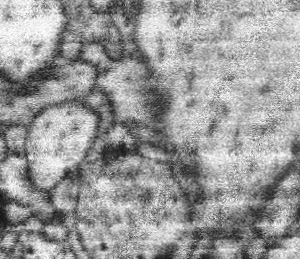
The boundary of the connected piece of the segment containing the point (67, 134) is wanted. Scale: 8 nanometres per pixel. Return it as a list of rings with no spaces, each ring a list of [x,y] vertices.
[[[66,100],[47,105],[31,120],[27,129],[26,158],[29,164],[29,176],[33,177],[33,181],[41,185],[41,188],[47,189],[53,188],[60,180],[63,180],[63,177],[66,177],[66,174],[71,169],[75,169],[77,163],[80,163],[87,155],[87,150],[95,141],[95,138],[101,136],[97,131],[99,129],[99,115],[97,115],[97,111],[93,111],[91,107],[84,105],[84,101],[81,100]]]

